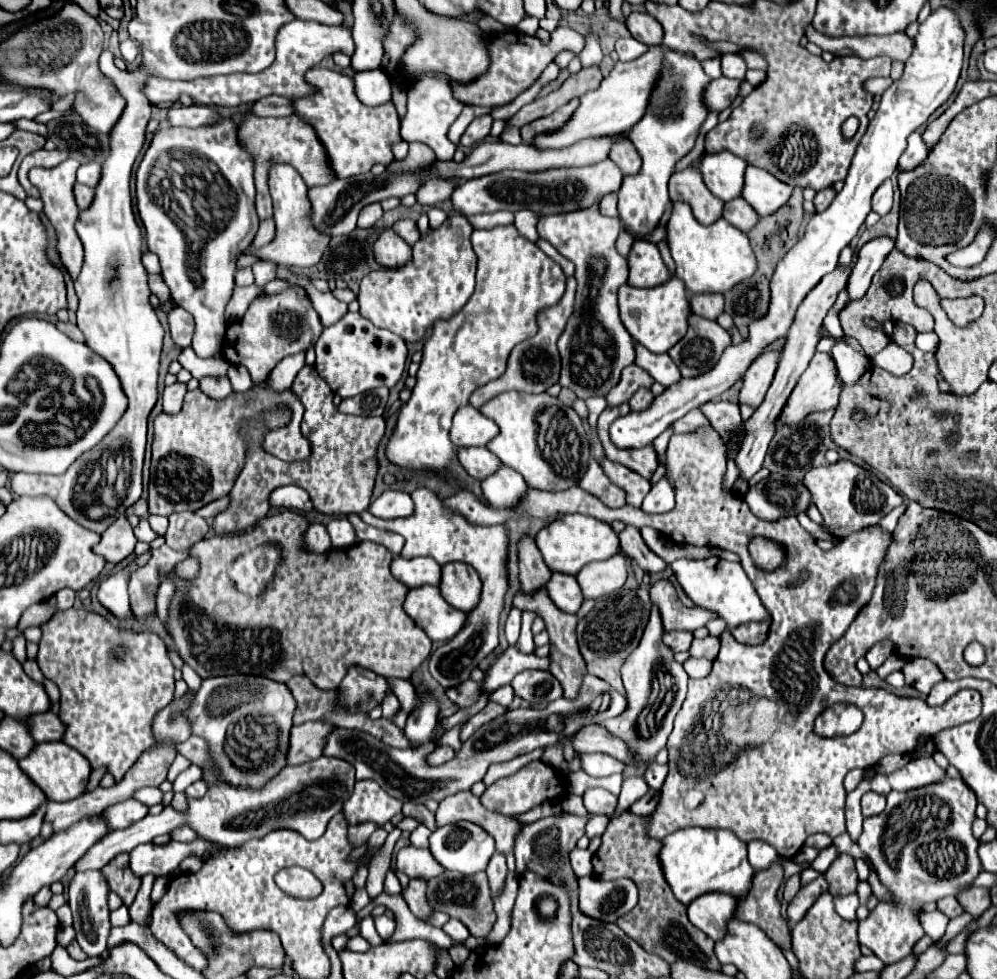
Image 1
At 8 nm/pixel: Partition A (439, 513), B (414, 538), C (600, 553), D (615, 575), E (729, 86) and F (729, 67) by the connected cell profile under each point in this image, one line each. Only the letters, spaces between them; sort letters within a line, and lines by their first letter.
A B
C
D
E
F

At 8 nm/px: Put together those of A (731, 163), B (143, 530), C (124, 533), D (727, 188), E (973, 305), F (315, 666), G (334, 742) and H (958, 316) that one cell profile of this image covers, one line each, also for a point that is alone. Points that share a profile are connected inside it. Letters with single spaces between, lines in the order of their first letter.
A D
B
C
E H
F
G

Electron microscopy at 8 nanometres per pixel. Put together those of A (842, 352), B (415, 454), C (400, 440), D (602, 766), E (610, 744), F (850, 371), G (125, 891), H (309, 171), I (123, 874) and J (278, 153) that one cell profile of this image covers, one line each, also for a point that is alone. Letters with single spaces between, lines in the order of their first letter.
A F
B C
D
E
G I
H J

